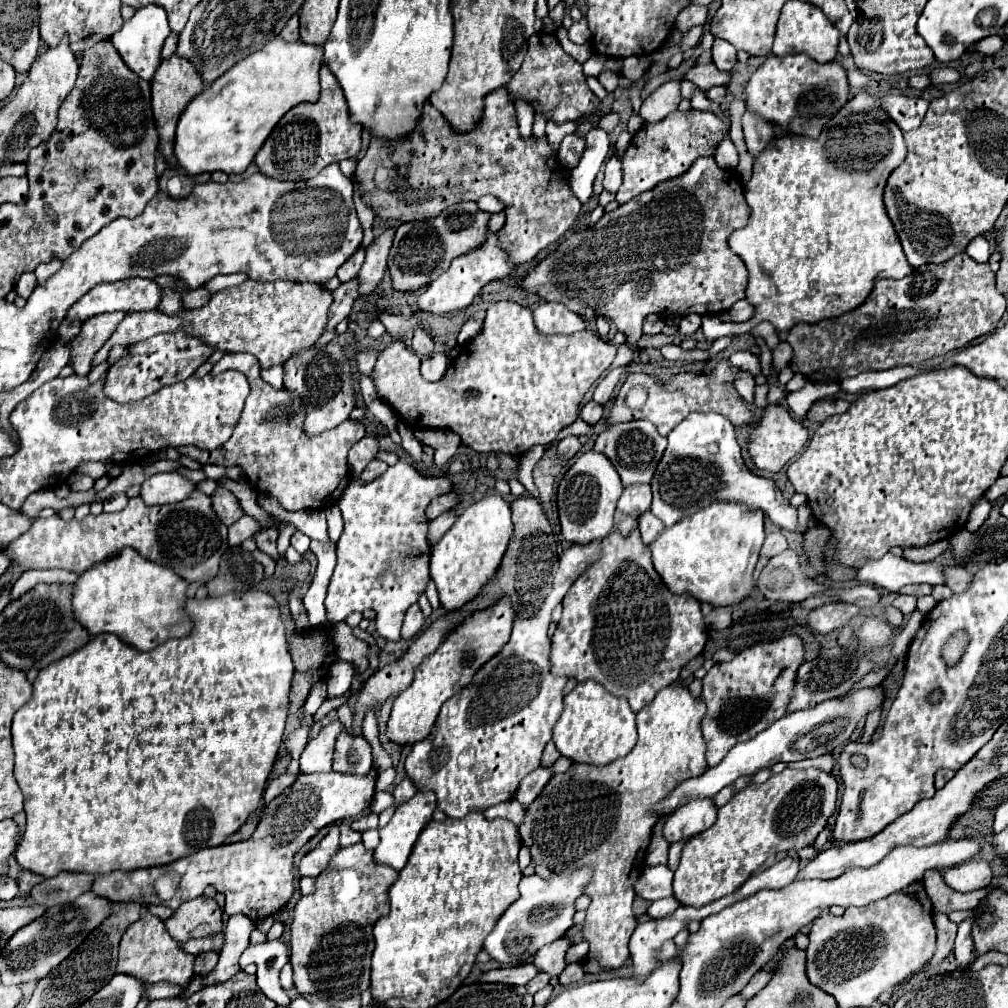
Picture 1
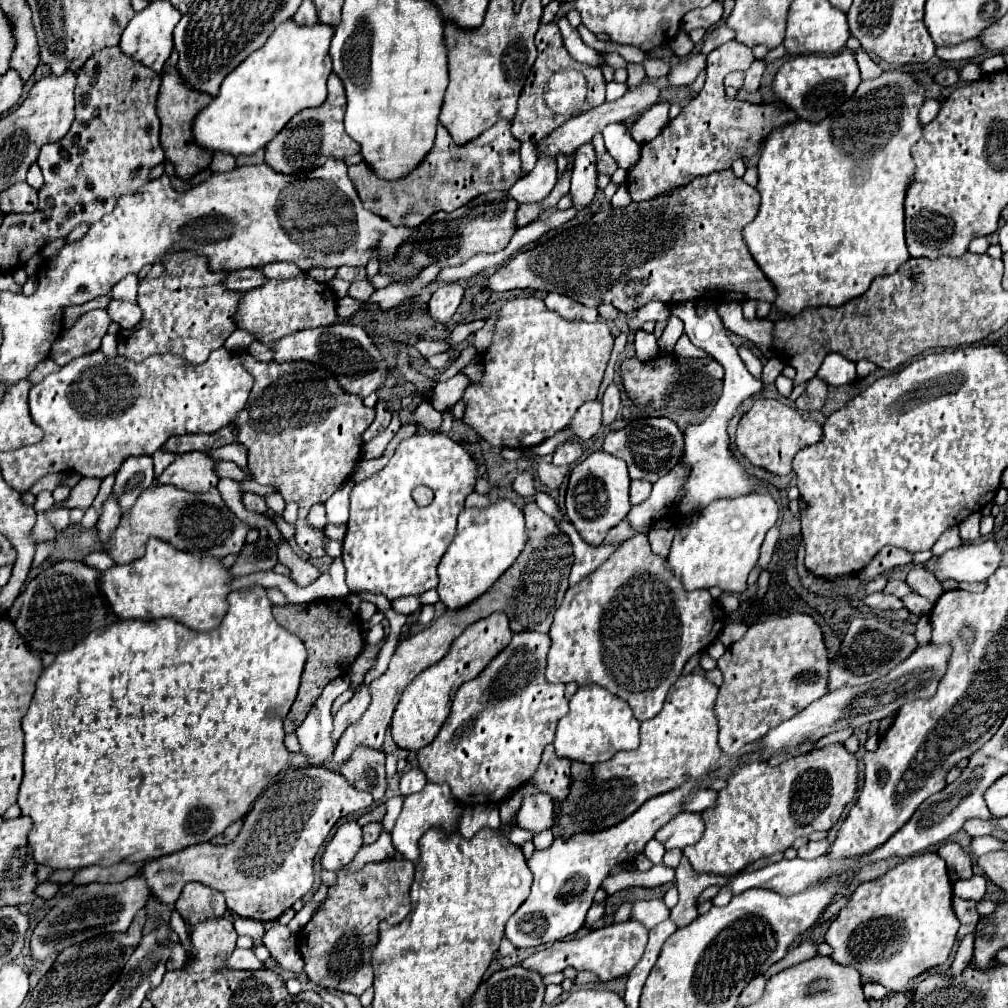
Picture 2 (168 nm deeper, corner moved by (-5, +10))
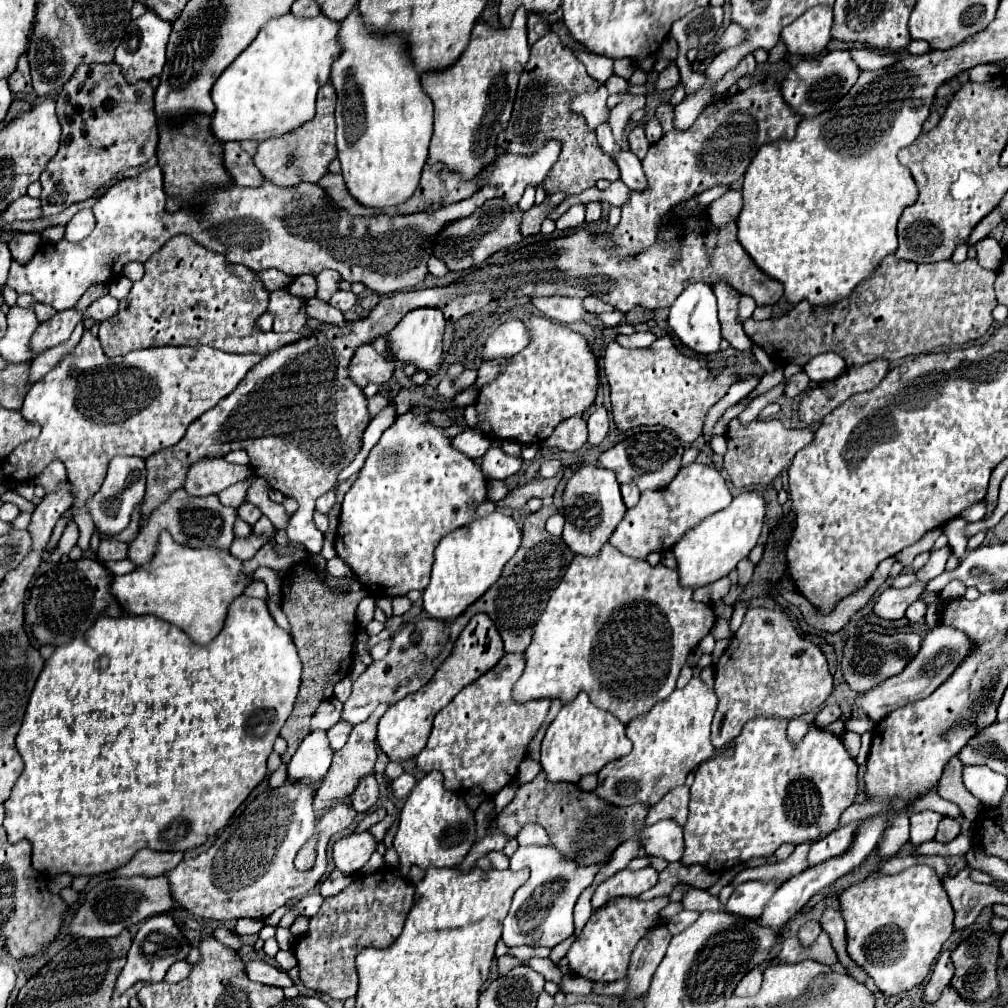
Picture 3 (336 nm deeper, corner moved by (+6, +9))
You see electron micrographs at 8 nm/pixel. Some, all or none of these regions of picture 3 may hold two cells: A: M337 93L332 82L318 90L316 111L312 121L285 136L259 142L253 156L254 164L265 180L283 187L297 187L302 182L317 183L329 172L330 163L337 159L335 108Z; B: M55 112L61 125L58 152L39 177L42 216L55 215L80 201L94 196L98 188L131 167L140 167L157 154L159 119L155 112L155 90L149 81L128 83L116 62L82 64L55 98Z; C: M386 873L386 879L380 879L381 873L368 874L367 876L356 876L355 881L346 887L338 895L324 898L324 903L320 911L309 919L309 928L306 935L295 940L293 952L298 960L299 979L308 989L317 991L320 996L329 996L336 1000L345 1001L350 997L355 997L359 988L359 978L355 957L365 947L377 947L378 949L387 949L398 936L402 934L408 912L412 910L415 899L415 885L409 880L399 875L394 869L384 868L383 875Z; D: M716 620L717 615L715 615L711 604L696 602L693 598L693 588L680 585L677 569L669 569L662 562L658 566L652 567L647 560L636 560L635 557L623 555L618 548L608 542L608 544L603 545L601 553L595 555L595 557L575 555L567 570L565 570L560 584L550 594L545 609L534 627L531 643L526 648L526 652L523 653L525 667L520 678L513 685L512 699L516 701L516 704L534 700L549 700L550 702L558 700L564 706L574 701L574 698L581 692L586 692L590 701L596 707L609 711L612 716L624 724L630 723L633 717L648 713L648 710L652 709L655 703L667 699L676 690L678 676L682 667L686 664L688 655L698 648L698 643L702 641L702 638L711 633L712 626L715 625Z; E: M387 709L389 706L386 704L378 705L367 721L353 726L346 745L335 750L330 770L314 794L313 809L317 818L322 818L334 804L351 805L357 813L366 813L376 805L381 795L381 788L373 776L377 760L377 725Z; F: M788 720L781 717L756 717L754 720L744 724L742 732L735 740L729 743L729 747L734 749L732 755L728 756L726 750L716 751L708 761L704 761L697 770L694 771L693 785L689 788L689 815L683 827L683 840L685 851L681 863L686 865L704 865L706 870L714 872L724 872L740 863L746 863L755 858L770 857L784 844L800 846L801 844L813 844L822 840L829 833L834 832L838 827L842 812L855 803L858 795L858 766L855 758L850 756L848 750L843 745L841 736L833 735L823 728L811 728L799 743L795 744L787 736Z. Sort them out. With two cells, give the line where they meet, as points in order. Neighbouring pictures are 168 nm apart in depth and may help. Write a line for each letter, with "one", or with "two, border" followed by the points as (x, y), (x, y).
A: one
B: one
C: one
D: one
E: two, border (372, 776), (364, 777), (357, 784), (350, 796), (351, 804)
F: one

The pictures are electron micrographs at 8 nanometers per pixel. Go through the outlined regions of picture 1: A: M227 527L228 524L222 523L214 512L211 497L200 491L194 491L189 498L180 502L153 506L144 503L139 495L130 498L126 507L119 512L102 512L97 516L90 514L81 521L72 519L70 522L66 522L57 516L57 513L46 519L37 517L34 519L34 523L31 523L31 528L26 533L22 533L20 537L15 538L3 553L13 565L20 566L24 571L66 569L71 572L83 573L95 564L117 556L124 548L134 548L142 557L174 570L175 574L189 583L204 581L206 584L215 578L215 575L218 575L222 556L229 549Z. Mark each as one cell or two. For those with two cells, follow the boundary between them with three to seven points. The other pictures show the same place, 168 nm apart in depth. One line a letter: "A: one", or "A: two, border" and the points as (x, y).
A: one

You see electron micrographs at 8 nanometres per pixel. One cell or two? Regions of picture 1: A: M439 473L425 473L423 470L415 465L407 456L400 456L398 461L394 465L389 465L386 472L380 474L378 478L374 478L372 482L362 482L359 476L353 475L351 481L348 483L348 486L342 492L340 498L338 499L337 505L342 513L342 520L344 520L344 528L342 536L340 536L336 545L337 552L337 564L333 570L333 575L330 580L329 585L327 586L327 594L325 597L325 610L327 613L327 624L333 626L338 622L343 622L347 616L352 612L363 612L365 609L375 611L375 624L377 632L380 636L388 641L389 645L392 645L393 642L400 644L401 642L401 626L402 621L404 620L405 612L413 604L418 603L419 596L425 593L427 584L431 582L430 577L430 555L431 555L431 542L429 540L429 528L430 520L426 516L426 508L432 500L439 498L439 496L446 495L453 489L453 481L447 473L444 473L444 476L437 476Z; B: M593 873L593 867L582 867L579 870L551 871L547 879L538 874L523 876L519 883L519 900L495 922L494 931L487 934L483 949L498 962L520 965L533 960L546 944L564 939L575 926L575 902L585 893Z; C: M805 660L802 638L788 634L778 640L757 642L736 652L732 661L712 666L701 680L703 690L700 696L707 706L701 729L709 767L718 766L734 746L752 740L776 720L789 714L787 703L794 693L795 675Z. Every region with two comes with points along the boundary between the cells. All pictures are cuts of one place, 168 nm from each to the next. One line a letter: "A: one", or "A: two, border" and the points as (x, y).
A: one
B: one
C: one

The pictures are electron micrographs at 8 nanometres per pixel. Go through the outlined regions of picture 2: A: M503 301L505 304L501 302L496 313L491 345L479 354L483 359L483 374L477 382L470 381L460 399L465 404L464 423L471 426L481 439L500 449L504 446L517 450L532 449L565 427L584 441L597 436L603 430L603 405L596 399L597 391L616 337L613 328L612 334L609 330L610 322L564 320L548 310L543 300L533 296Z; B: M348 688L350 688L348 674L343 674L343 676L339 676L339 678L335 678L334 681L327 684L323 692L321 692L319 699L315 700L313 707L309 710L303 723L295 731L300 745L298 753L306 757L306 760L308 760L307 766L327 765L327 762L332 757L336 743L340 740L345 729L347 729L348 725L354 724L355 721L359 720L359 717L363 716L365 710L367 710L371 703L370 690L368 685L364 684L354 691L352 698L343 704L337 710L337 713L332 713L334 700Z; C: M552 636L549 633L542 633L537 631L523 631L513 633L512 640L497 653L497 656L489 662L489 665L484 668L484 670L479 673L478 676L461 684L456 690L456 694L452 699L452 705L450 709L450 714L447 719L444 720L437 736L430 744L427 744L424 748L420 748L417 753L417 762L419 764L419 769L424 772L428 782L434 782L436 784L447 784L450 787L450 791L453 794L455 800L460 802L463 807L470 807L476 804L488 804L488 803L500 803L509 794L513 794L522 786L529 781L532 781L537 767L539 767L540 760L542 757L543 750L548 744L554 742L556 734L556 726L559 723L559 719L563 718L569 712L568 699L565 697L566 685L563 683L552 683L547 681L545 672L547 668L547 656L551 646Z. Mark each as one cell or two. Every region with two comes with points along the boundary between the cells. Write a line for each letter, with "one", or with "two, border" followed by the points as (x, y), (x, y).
A: two, border (595, 399), (587, 400), (576, 411), (568, 426)
B: two, border (334, 713), (329, 737), (335, 743)
C: one

